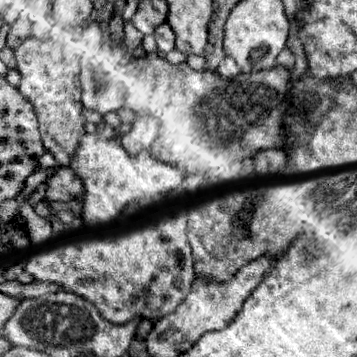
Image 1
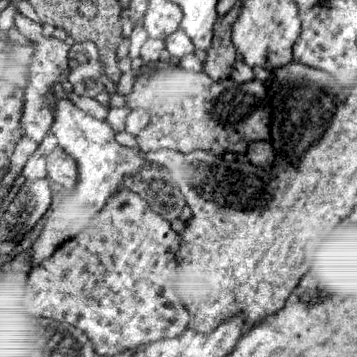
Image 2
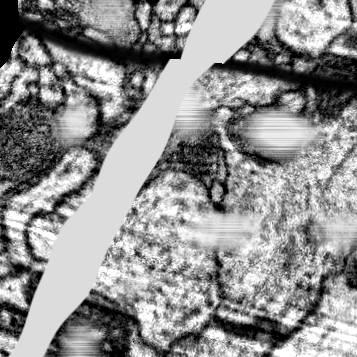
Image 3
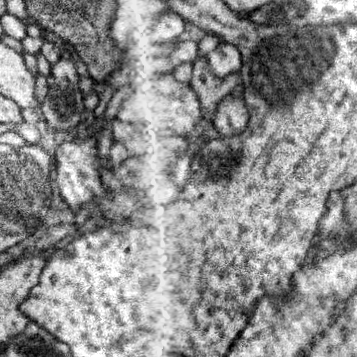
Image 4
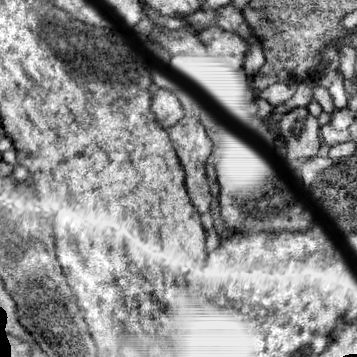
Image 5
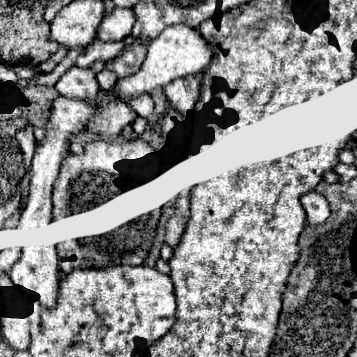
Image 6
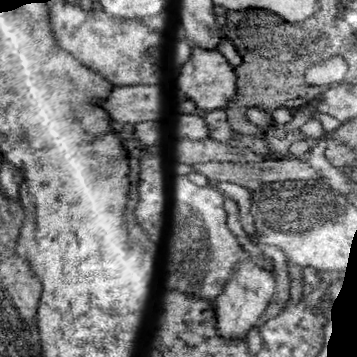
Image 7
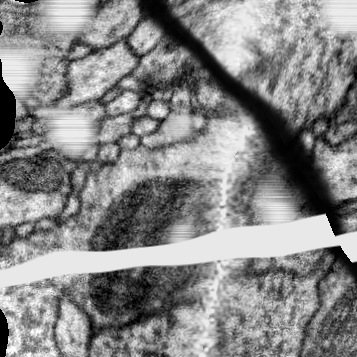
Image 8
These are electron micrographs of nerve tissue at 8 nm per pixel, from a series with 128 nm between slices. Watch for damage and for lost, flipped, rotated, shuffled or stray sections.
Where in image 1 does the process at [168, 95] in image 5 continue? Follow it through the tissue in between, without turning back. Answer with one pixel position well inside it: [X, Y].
[270, 162]

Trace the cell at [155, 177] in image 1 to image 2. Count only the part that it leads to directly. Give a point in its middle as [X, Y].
[102, 164]

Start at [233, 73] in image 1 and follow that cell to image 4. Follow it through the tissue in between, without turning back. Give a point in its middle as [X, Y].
[226, 59]

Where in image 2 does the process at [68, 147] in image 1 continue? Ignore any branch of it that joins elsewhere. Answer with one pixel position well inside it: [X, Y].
[49, 66]

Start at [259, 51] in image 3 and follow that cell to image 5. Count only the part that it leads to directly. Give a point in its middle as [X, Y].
[190, 143]

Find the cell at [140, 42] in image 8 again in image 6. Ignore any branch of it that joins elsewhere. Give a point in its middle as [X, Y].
[119, 25]

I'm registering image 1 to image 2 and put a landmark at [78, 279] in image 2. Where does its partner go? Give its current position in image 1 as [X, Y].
[79, 251]

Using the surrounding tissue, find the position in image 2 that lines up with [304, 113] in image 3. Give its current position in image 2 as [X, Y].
[263, 155]

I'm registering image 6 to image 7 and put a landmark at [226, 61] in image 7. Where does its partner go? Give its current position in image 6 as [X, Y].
[49, 20]

